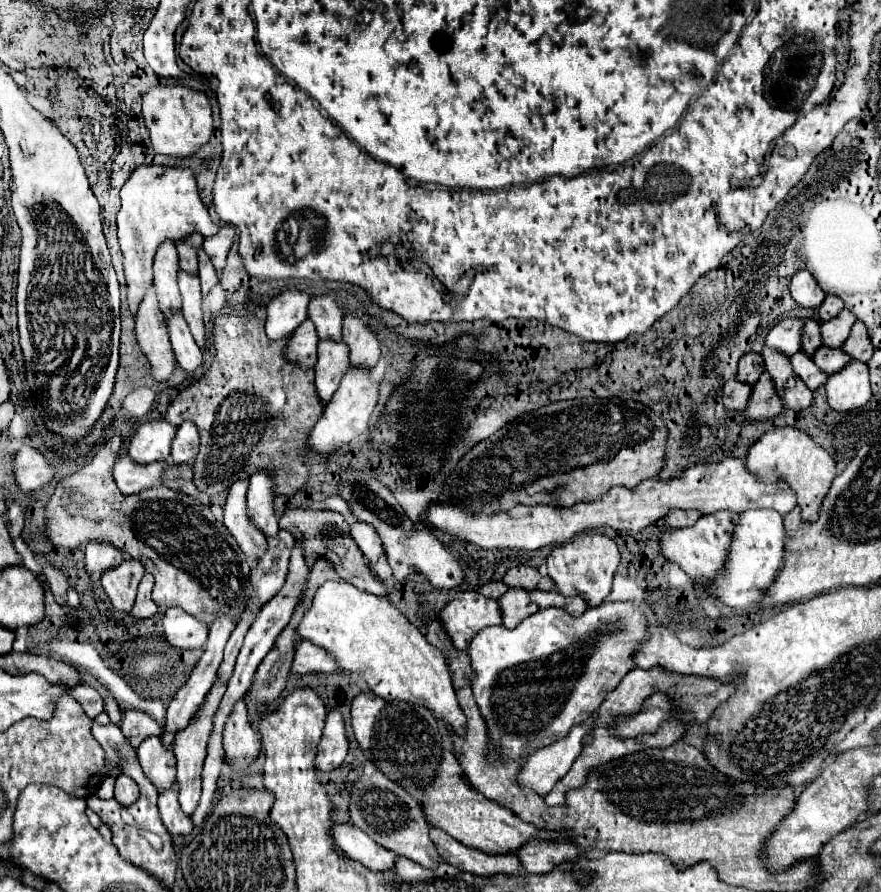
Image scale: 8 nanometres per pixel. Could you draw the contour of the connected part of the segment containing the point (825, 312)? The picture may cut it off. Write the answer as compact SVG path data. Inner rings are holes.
M827 295L819 307L819 317L821 317L821 321L829 321L829 319L837 317L837 313L841 313L841 309L843 309L843 301L835 295Z

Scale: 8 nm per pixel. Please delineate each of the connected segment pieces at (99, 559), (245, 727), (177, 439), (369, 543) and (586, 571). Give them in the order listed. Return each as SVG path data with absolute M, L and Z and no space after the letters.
M89 541L85 545L85 567L91 575L103 573L123 561L121 549L113 549L113 545L105 545L105 541Z
M239 699L223 727L225 757L235 769L247 767L261 751L261 733L249 723L245 699Z
M185 421L177 427L171 445L171 459L175 463L193 463L199 451L199 433L191 421Z
M353 523L351 525L351 537L355 539L355 543L363 551L363 555L371 561L371 565L375 565L377 561L385 559L385 551L383 551L381 539L377 537L377 533L375 533L375 529L371 525Z
M589 529L585 533L577 533L571 541L559 545L547 557L549 577L555 581L559 593L567 595L567 597L579 595L589 603L589 607L599 605L609 595L611 579L615 575L617 565L619 565L617 543L611 537L597 533L595 529Z

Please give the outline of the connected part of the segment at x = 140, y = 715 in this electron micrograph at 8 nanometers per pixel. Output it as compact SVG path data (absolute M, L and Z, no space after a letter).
M127 709L123 713L123 721L121 721L121 731L125 733L125 737L129 739L129 743L133 747L139 747L139 743L151 735L161 735L163 727L149 717L143 711L137 709Z

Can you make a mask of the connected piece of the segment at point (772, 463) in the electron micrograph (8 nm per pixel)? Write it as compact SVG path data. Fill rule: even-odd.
M777 427L767 431L747 455L747 467L751 473L759 475L763 481L777 481L787 479L787 483L797 493L797 505L803 511L805 521L815 521L819 517L819 507L825 495L831 489L831 483L837 475L837 463L829 451L819 447L813 437L797 427Z

